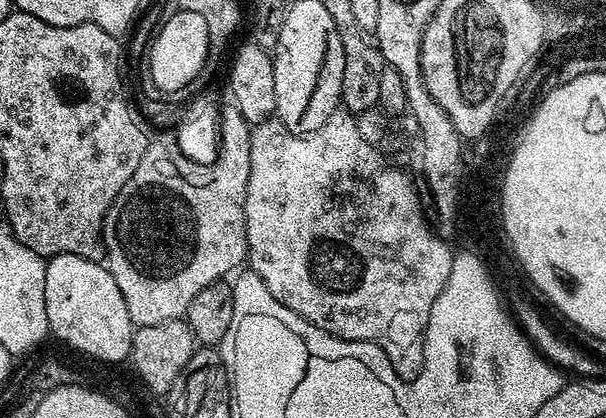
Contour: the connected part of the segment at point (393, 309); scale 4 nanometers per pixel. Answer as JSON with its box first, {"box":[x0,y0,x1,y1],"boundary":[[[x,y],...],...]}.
{"box":[246,114,452,381],"boundary":[[[346,114],[334,116],[334,123],[322,131],[322,135],[314,135],[310,143],[298,143],[298,135],[294,139],[286,139],[286,147],[270,147],[270,139],[266,139],[266,127],[255,126],[250,133],[250,176],[248,177],[248,189],[246,190],[246,246],[248,248],[248,267],[255,275],[259,275],[272,297],[280,301],[292,313],[304,317],[312,325],[324,329],[329,335],[335,335],[338,339],[355,339],[365,343],[375,343],[383,352],[386,351],[398,364],[394,371],[399,380],[409,381],[416,378],[424,365],[424,353],[421,344],[428,325],[428,317],[432,313],[432,305],[436,297],[444,289],[444,285],[450,276],[452,269],[452,247],[449,242],[426,220],[426,211],[422,208],[422,199],[414,188],[415,176],[409,170],[401,171],[393,167],[375,144],[364,141],[360,137],[360,129],[355,116],[346,119]]]}

